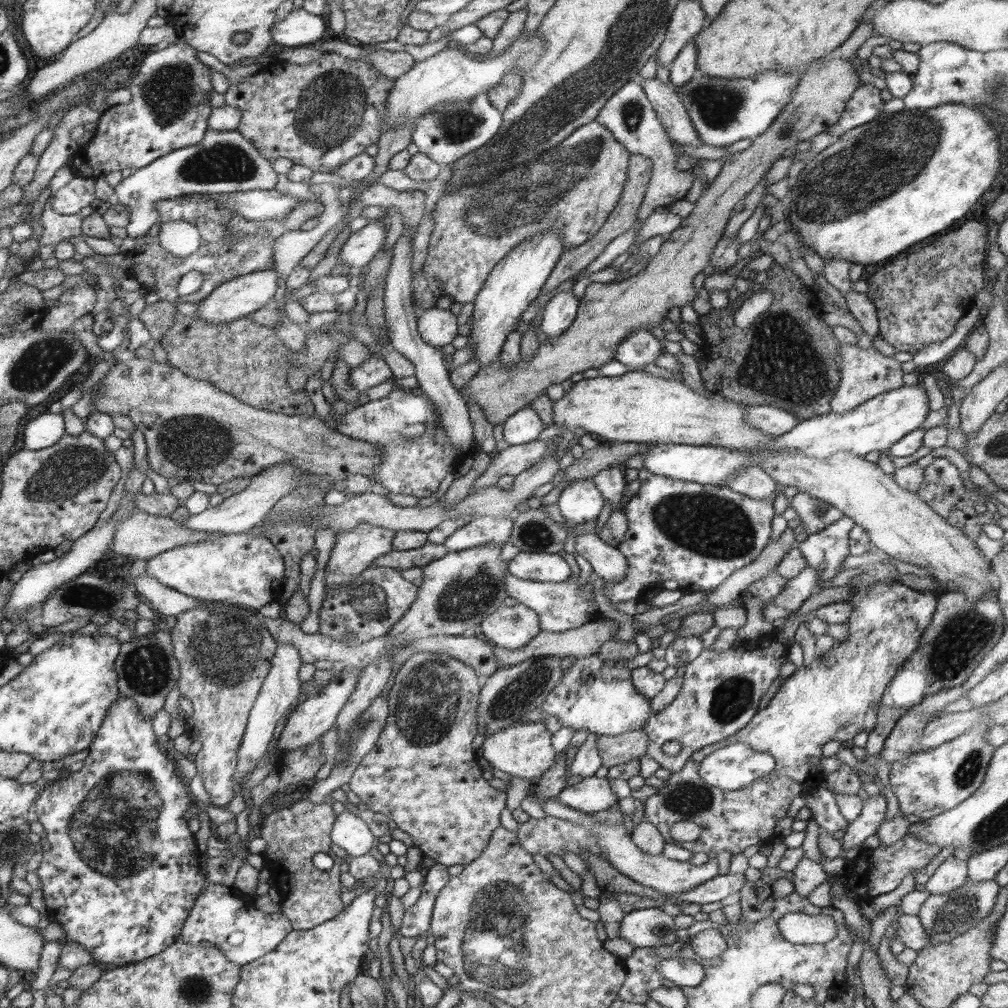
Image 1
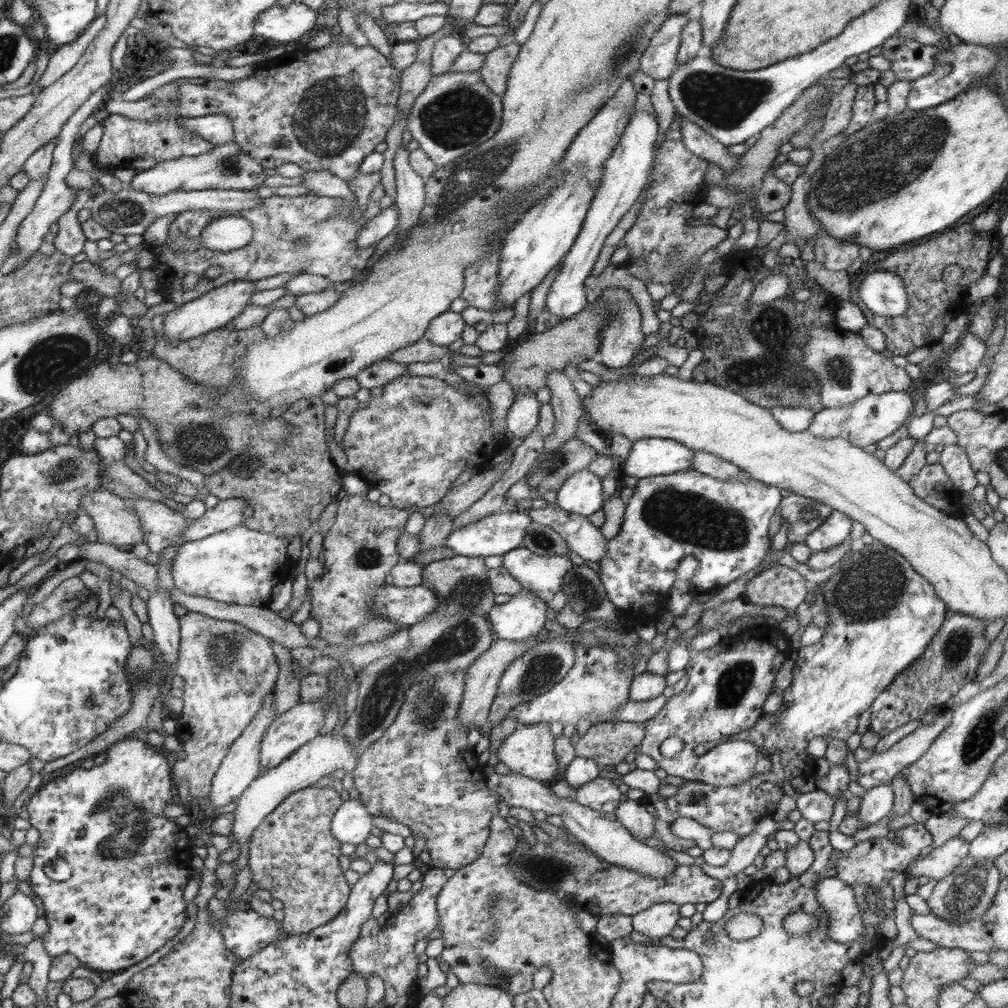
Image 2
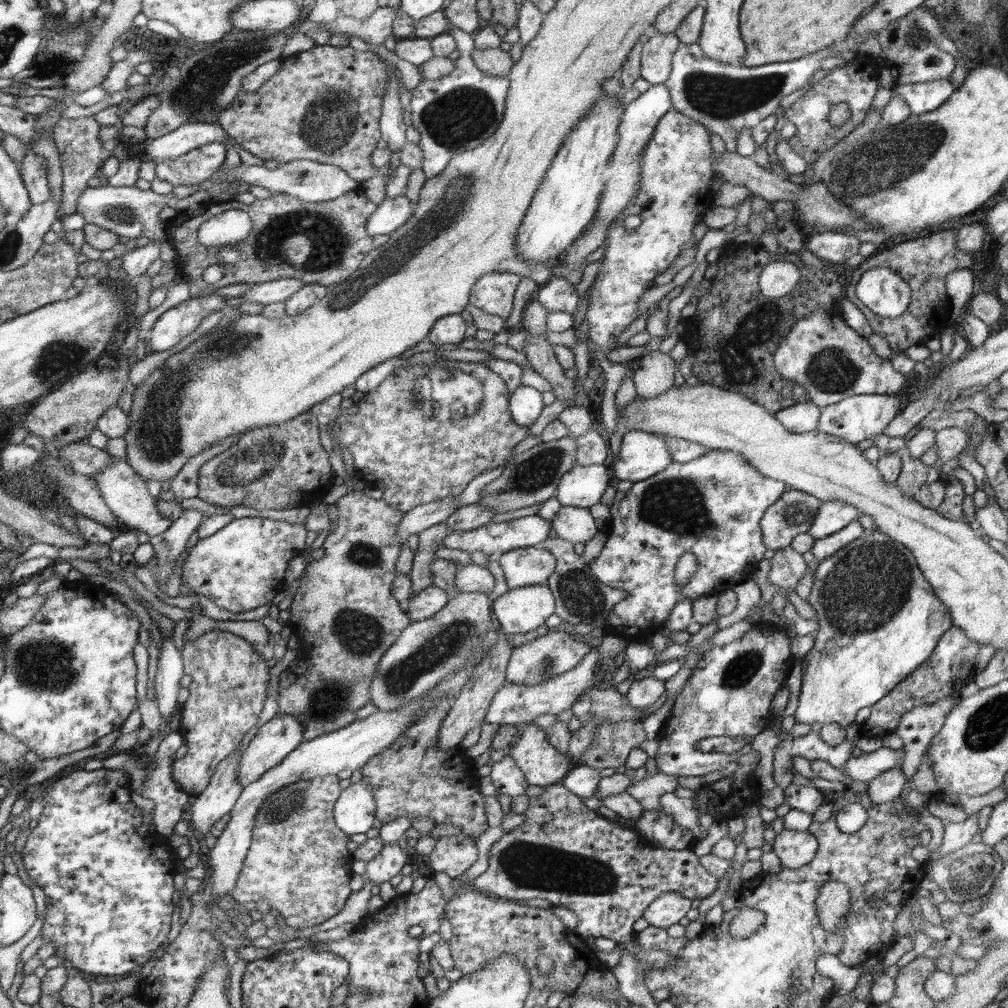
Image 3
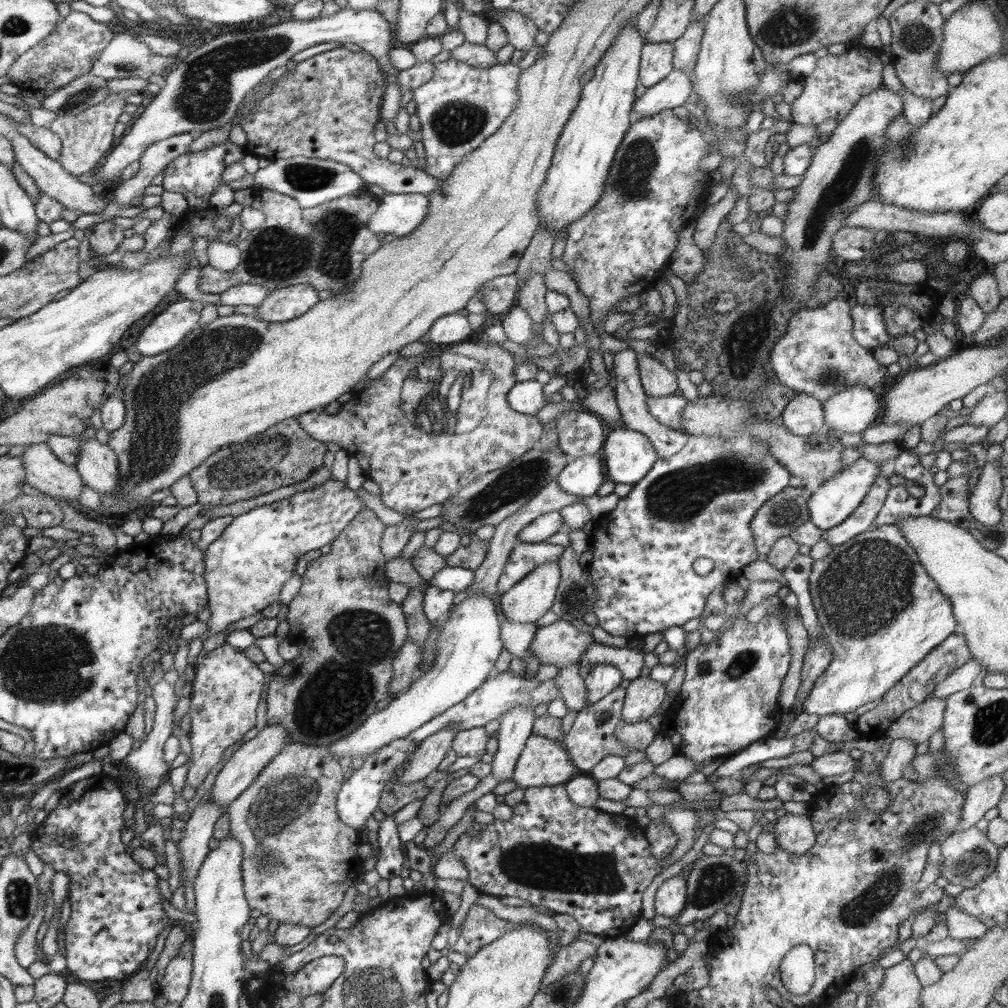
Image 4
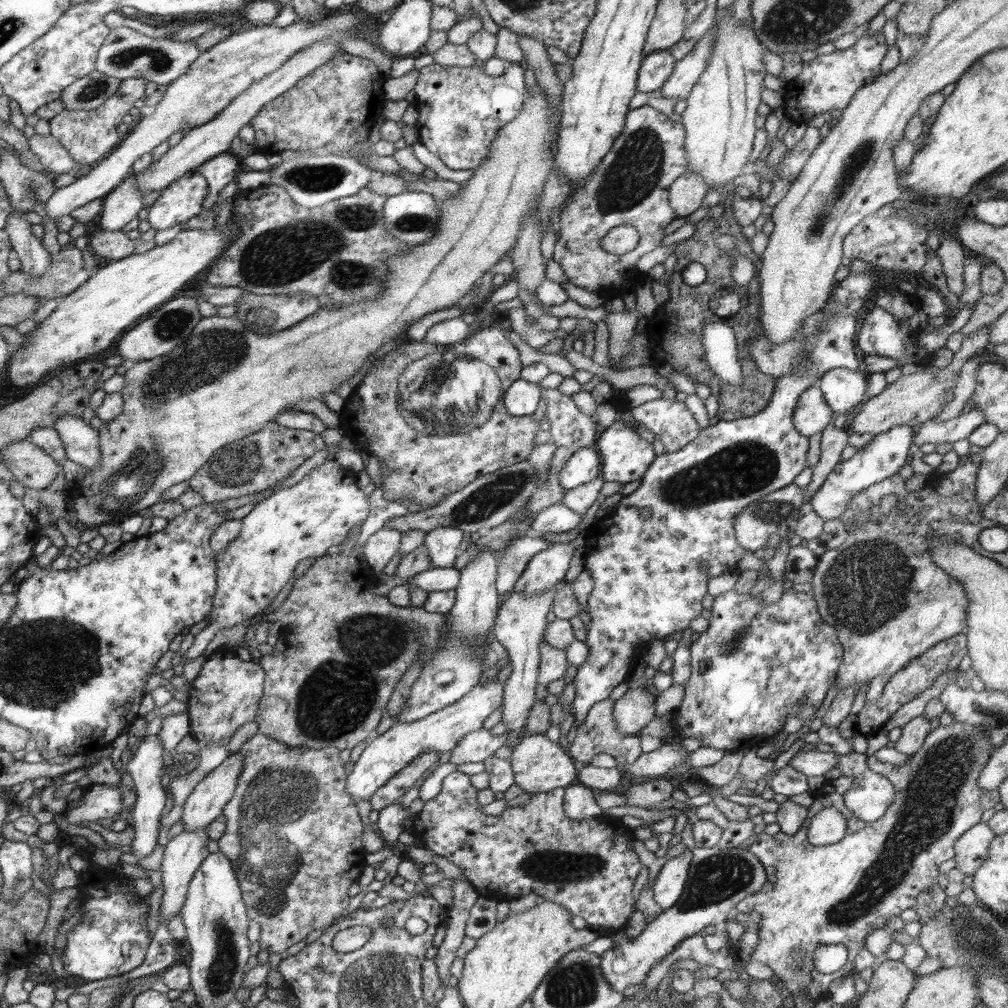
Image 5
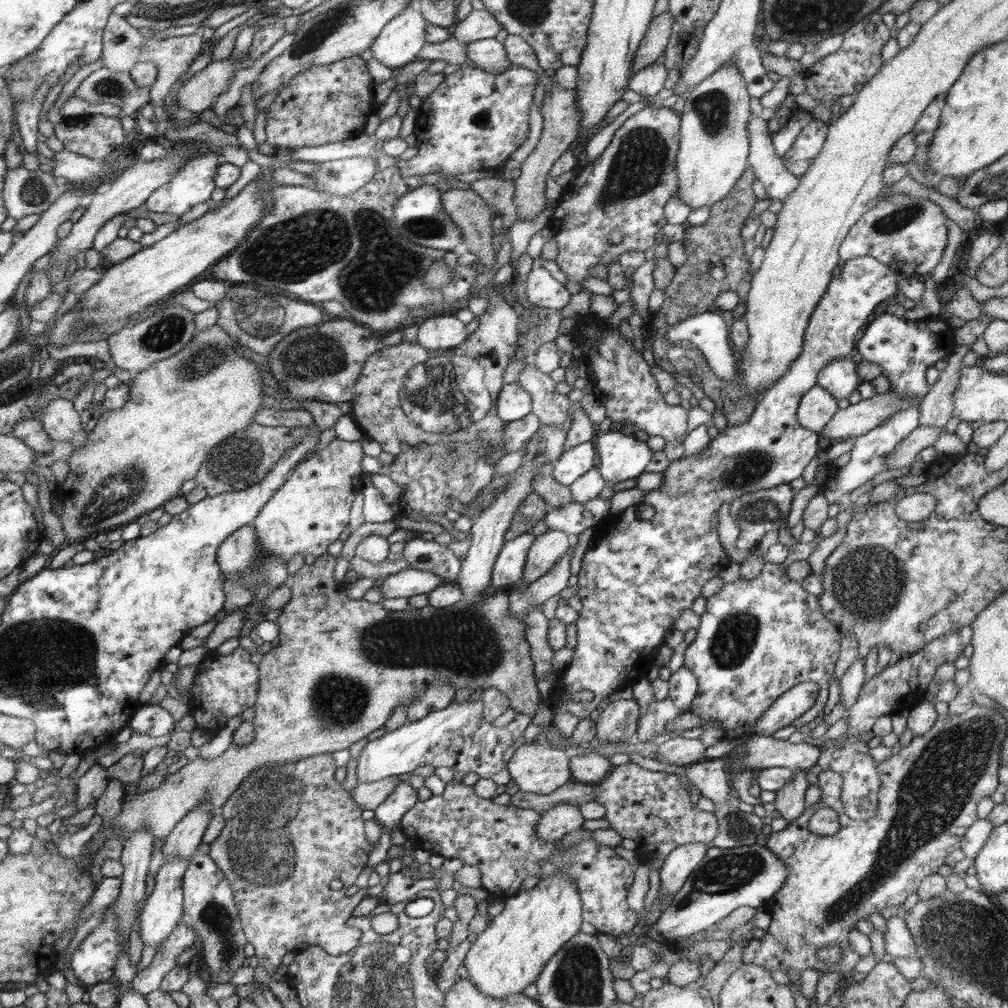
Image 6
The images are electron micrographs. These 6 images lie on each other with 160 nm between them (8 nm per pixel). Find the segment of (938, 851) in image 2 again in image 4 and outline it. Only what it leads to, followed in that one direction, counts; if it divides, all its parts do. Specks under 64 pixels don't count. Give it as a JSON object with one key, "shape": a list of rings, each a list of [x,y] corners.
{"shape":[[[1001,774],[968,786],[964,804],[961,808],[961,821],[953,834],[974,828],[978,821],[984,818],[987,810],[998,806],[1005,788]]]}

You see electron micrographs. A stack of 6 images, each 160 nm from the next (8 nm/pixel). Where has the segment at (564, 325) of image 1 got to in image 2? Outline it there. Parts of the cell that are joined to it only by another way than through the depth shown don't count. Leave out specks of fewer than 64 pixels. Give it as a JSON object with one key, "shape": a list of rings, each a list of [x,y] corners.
{"shape":[[[635,112],[634,115],[631,115],[629,122],[626,124],[624,133],[620,135],[620,143],[618,143],[618,146],[614,149],[614,153],[610,155],[608,160],[604,161],[603,177],[600,180],[601,185],[596,187],[596,192],[591,200],[590,208],[588,208],[582,229],[580,230],[580,233],[578,233],[569,253],[563,258],[562,263],[560,264],[560,272],[557,273],[554,282],[549,286],[550,290],[546,297],[546,308],[554,313],[554,316],[569,319],[577,312],[584,309],[588,304],[584,280],[592,275],[592,267],[598,258],[602,246],[604,246],[604,240],[606,240],[606,237],[612,233],[614,228],[616,228],[622,217],[631,209],[634,202],[636,202],[640,192],[642,192],[644,184],[646,184],[646,180],[648,180],[648,175],[651,172],[657,136],[658,123],[656,121],[656,114]]]}

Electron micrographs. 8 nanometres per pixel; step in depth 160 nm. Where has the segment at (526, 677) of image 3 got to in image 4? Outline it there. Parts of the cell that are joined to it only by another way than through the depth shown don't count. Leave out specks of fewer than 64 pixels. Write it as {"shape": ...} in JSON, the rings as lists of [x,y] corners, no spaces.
{"shape":[[[558,620],[550,626],[542,626],[532,640],[531,654],[539,664],[554,664],[563,668],[573,662],[581,662],[581,656],[595,642],[592,634],[580,632],[570,622]]]}

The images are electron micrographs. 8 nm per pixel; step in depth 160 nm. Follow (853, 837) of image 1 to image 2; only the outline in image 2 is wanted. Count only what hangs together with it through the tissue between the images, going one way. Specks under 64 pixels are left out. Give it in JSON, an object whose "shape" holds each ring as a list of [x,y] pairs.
{"shape":[[[880,785],[862,795],[858,818],[869,827],[892,812],[894,791],[889,785]]]}

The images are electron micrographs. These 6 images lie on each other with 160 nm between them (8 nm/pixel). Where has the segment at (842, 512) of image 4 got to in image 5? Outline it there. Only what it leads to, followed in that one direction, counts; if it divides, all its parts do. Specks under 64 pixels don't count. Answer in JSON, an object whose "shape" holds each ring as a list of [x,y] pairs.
{"shape":[[[906,424],[891,428],[888,432],[876,433],[868,444],[857,449],[852,458],[841,460],[826,477],[824,484],[811,496],[809,508],[825,521],[839,518],[841,513],[848,508],[848,503],[853,496],[873,484],[896,475],[898,470],[911,460],[908,450],[910,450],[914,438],[912,427]]]}

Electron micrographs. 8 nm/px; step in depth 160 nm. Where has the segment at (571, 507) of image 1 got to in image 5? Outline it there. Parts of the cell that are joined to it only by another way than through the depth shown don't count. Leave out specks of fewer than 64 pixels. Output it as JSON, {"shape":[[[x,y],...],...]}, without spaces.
{"shape":[[[596,447],[579,448],[557,474],[559,483],[565,490],[588,484],[592,479],[600,476],[601,456]]]}

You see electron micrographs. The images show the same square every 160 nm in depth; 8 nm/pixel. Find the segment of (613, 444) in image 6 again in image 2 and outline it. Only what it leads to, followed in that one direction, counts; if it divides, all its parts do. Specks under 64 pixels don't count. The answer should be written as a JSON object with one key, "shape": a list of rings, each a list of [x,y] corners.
{"shape":[[[642,438],[633,442],[628,458],[620,464],[621,475],[643,479],[666,476],[693,468],[695,452],[664,438]]]}

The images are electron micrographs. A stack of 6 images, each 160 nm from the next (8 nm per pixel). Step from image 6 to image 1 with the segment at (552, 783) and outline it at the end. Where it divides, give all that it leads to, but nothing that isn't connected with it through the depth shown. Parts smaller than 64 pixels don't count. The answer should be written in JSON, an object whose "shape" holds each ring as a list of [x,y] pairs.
{"shape":[[[518,721],[494,734],[487,735],[482,747],[482,756],[488,760],[491,768],[498,768],[512,776],[535,781],[548,772],[555,764],[558,753],[552,747],[552,733],[543,722]]]}

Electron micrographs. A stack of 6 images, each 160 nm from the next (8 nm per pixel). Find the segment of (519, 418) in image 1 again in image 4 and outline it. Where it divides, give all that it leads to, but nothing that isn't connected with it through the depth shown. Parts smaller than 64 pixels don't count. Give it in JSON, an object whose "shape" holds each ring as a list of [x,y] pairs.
{"shape":[[[536,380],[517,382],[507,394],[507,401],[512,410],[528,416],[536,415],[547,404],[543,386]]]}

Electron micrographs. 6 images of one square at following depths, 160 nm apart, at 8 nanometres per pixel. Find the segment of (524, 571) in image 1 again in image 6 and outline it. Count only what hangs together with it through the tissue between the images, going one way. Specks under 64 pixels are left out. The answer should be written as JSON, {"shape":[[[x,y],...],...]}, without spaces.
{"shape":[[[530,532],[521,534],[514,540],[505,541],[492,568],[490,580],[492,590],[499,590],[521,581],[528,550],[534,539],[535,536]]]}

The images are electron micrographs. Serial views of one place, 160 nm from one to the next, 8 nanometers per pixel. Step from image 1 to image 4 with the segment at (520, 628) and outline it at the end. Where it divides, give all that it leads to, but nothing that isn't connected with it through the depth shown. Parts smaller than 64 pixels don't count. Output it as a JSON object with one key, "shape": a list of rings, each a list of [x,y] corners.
{"shape":[[[560,560],[548,561],[538,566],[508,592],[500,594],[496,600],[501,616],[516,623],[536,623],[546,612],[550,611],[556,601],[557,589],[560,586],[560,565],[558,562]]]}

